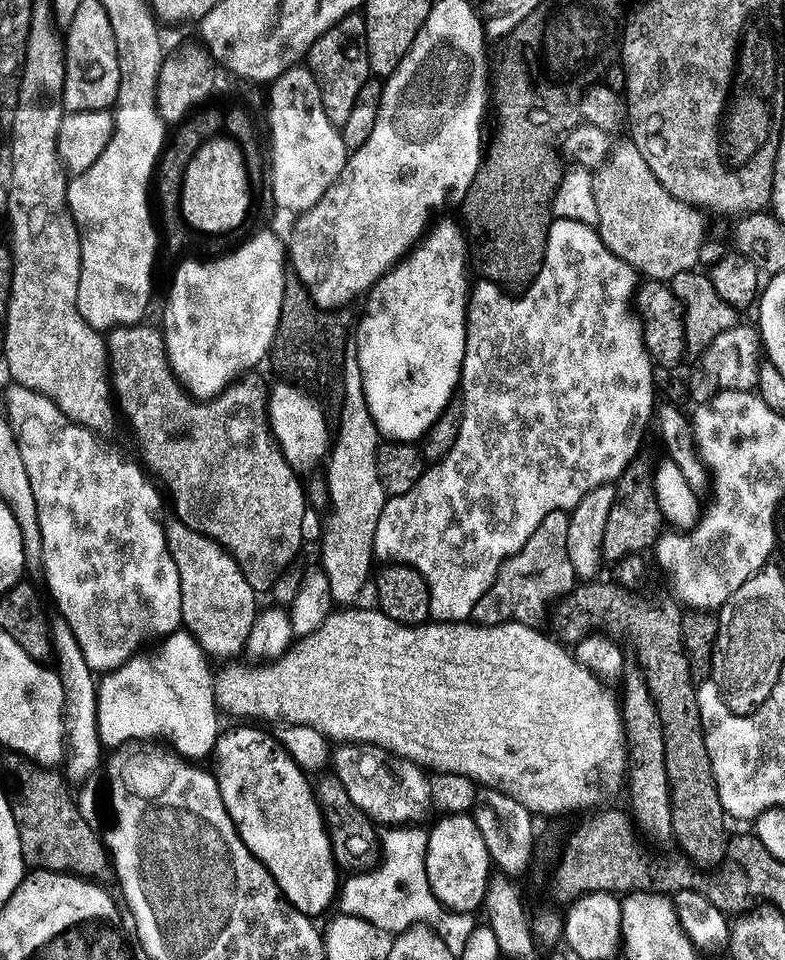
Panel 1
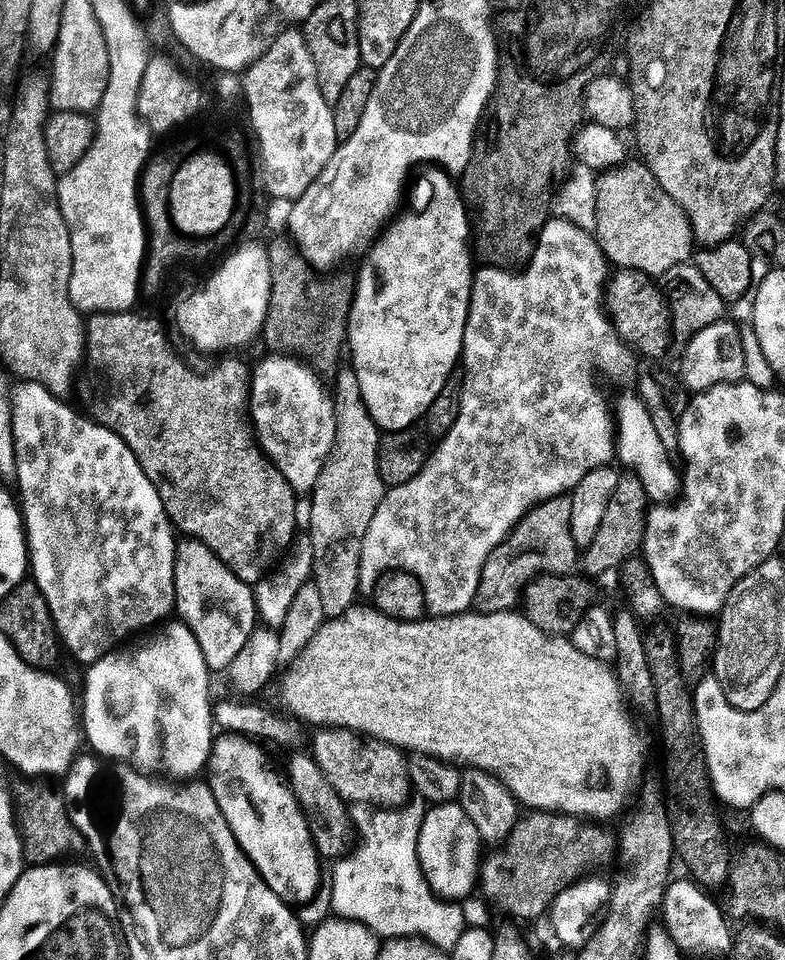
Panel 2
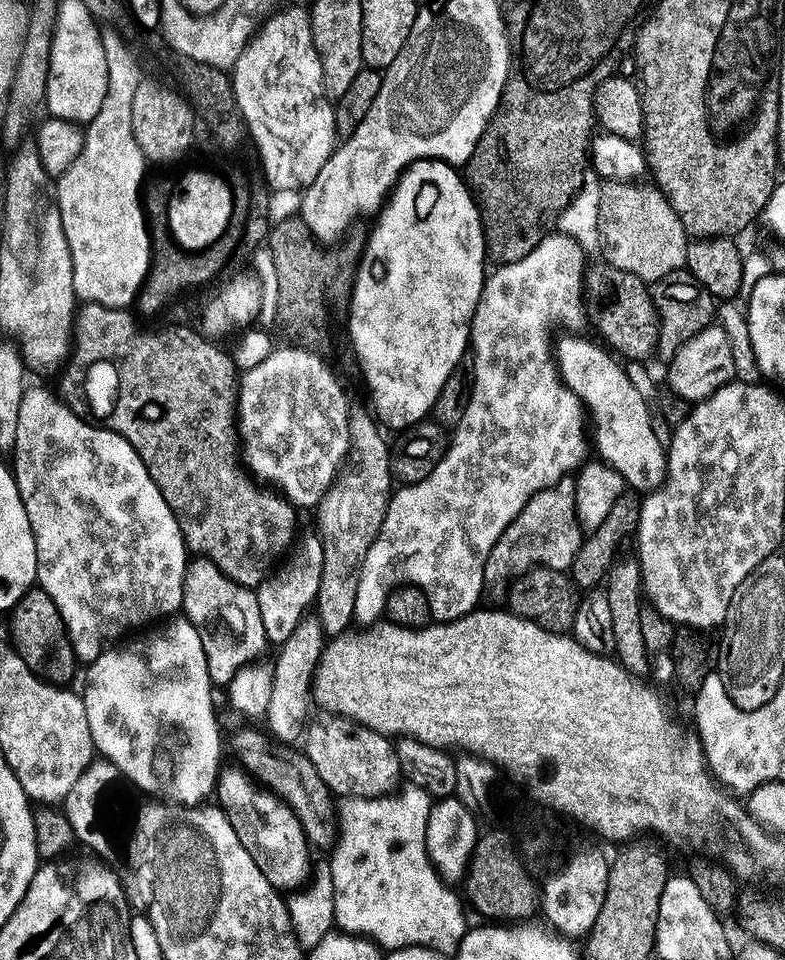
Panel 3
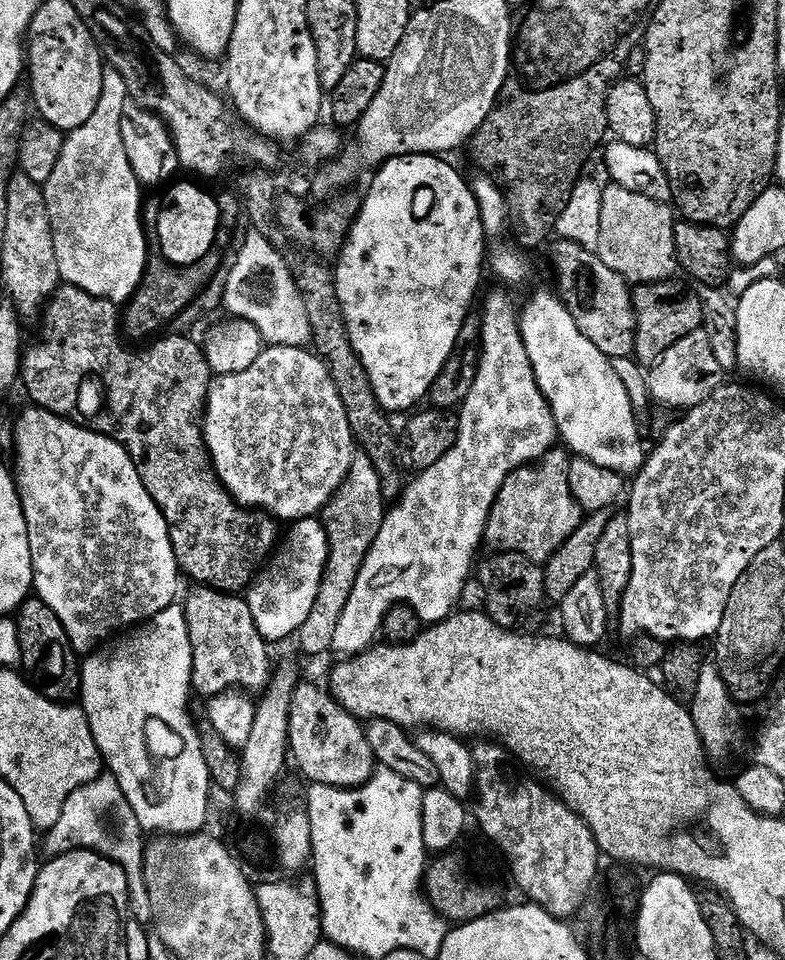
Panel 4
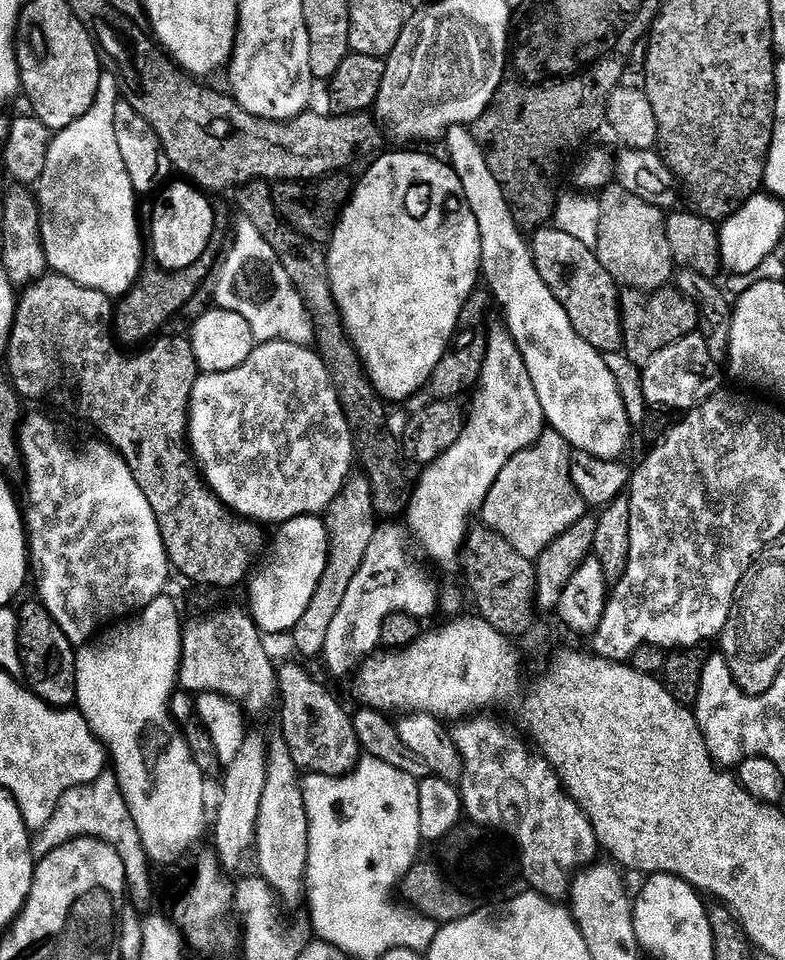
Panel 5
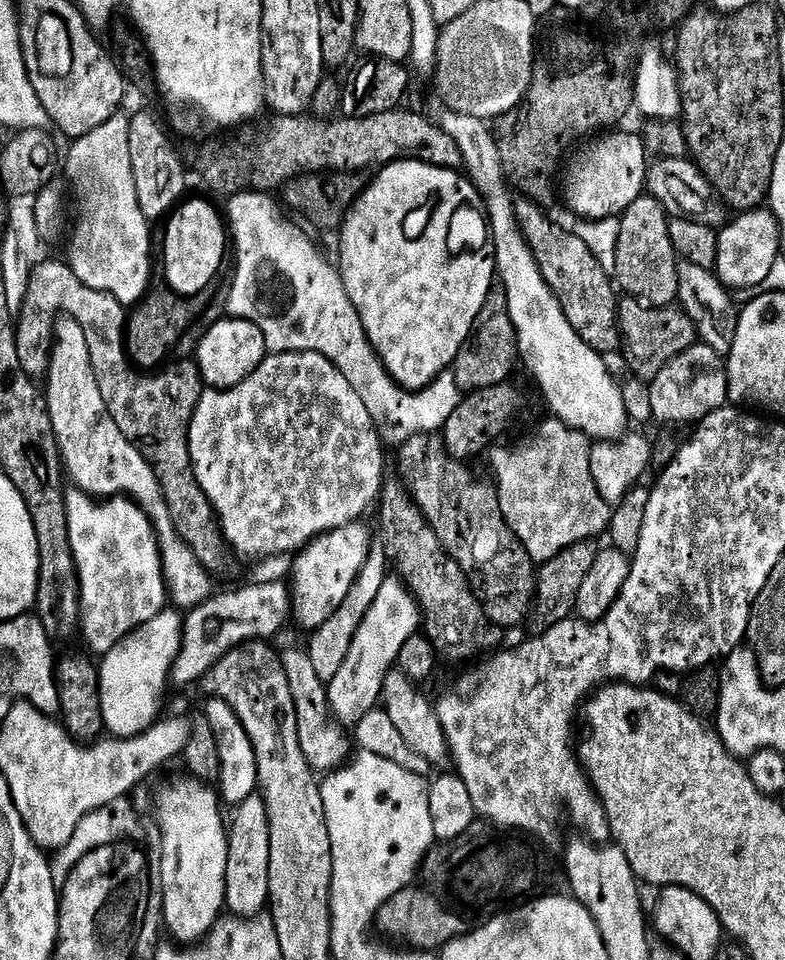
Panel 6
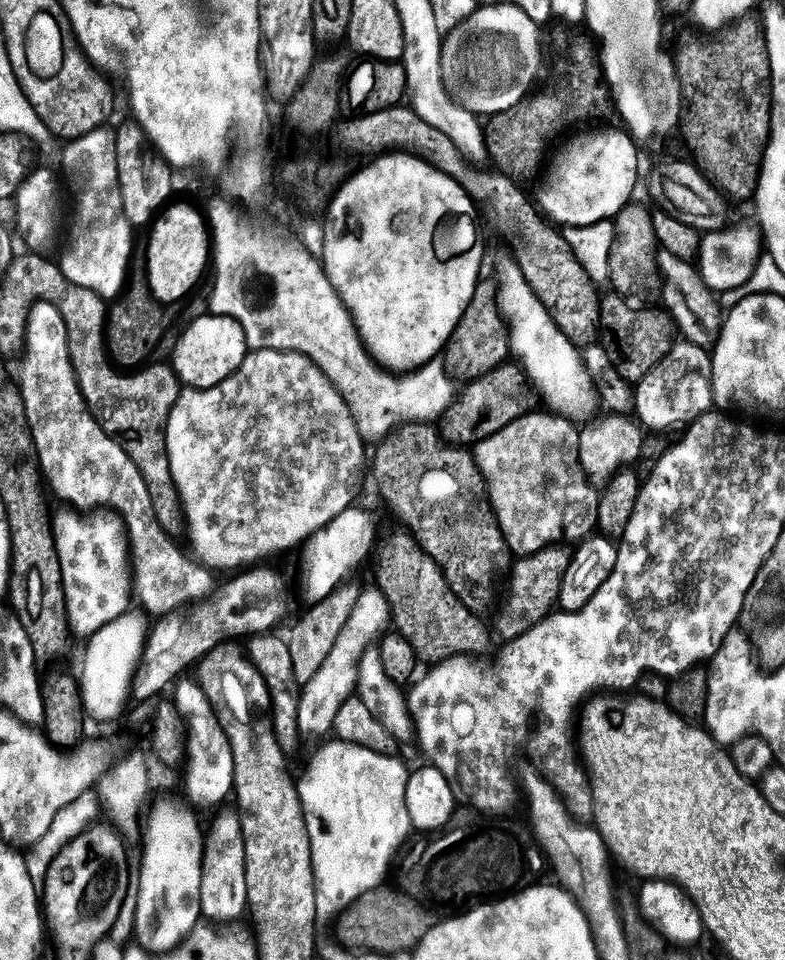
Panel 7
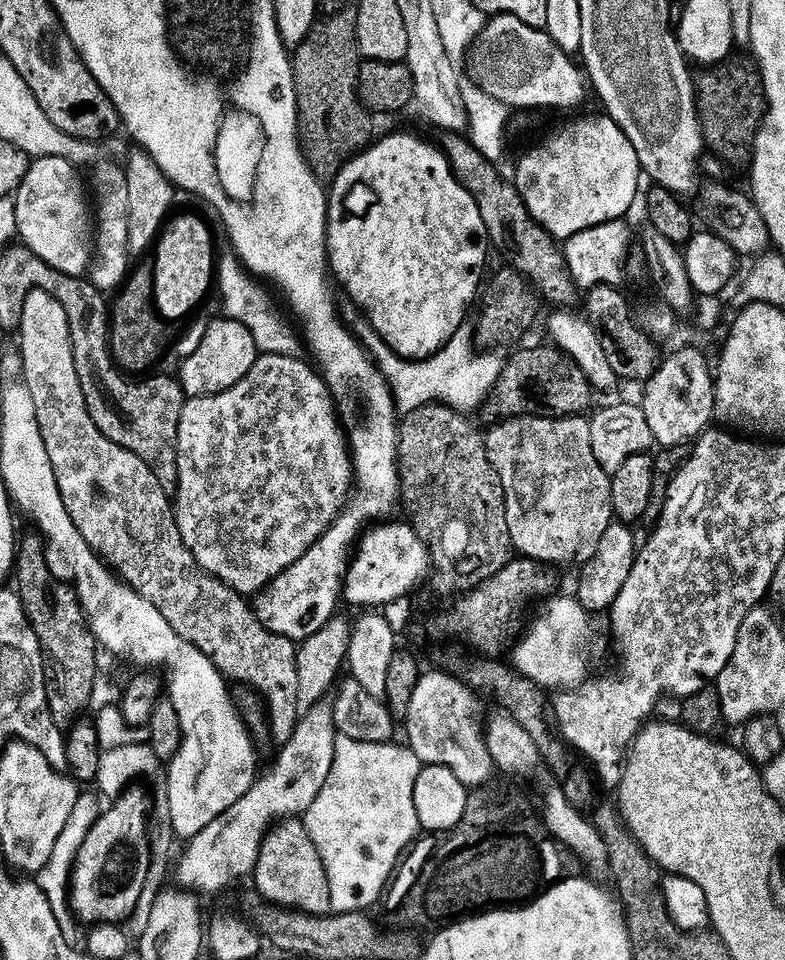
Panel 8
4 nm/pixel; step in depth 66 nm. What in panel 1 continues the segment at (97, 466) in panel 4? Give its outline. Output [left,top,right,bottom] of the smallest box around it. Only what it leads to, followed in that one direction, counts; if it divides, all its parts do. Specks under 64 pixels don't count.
[6,386,184,674]

